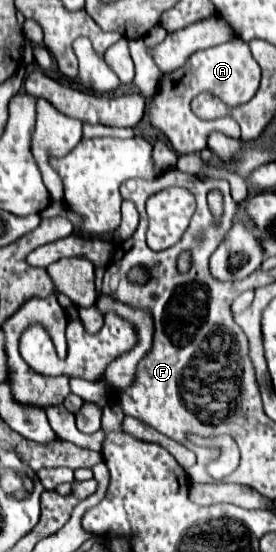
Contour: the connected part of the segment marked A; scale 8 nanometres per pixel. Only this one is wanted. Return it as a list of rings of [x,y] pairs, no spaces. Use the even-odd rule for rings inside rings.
[[[242,40],[224,42],[206,50],[194,52],[188,62],[162,78],[160,92],[150,102],[150,118],[152,124],[170,140],[176,152],[192,154],[206,148],[206,138],[210,132],[222,132],[230,138],[240,138],[240,128],[232,116],[224,116],[218,120],[200,120],[196,114],[190,114],[190,102],[202,94],[210,92],[216,94],[224,104],[230,108],[244,104],[251,100],[260,85],[260,66],[252,58],[250,48]]]

